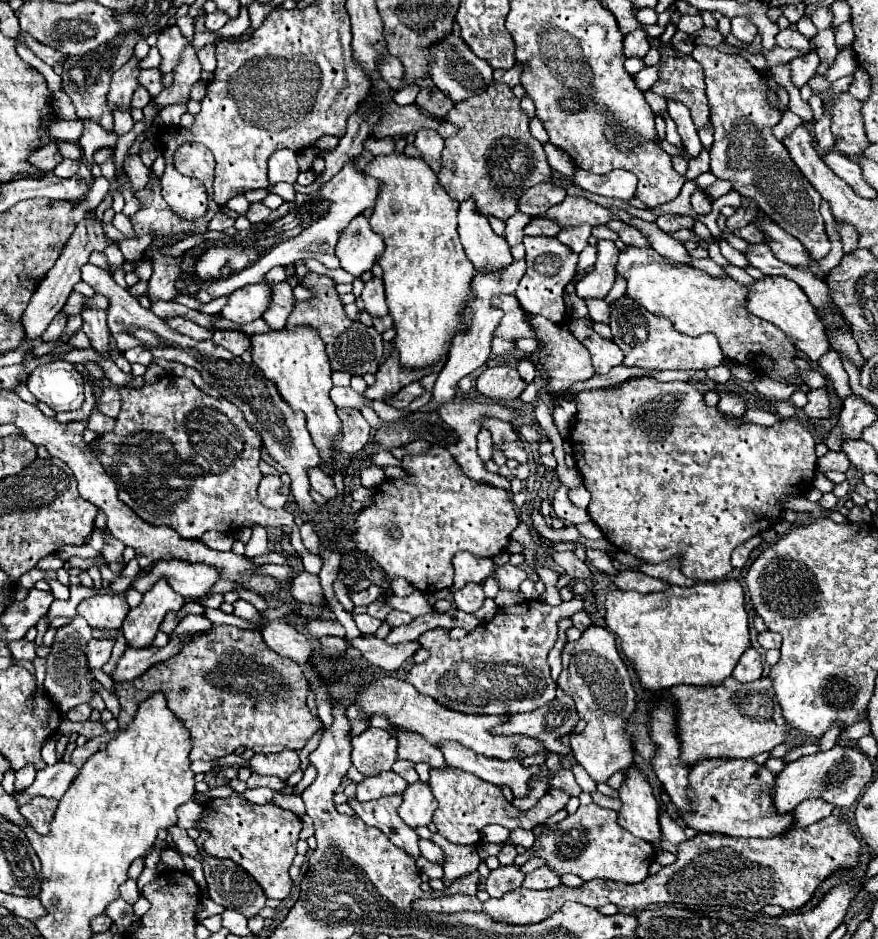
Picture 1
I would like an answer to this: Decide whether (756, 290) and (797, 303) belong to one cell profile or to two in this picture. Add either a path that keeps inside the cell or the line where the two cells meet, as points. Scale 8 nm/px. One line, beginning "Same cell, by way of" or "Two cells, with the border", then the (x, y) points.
Same cell, by way of (775, 296)

